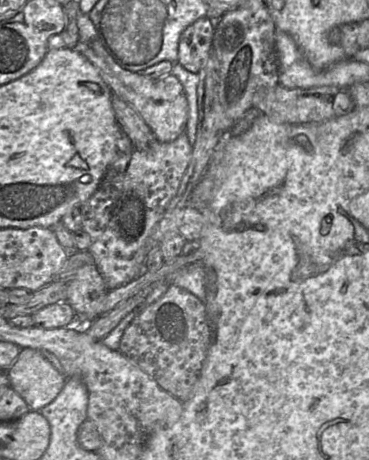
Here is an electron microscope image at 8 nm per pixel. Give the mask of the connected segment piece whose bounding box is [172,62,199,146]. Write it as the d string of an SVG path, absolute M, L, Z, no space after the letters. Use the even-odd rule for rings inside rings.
M176 62L172 67L172 74L181 83L188 104L187 124L185 134L193 146L196 140L196 128L198 123L197 86L199 74L186 70L180 63Z

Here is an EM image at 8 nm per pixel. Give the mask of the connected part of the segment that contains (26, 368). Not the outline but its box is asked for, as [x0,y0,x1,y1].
[6,348,66,411]

